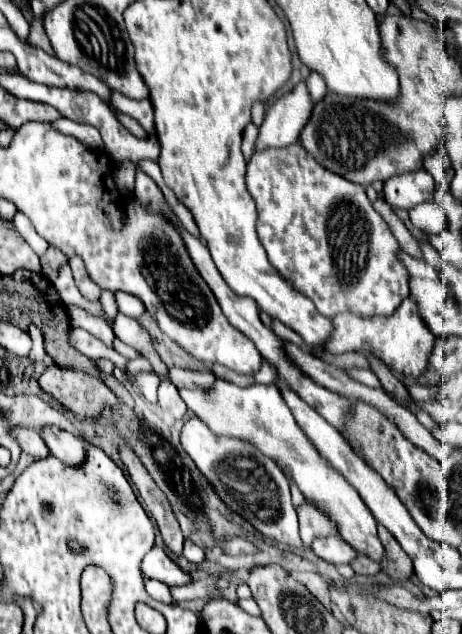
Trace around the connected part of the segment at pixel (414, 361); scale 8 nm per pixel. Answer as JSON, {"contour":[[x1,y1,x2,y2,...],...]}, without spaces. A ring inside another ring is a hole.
{"contour":[[406,298,392,316,356,316,356,314,338,314,332,318,334,322,334,336,332,342,326,346,332,354,344,354,344,352,372,352,380,360,384,360,390,368,404,376,418,378,428,370,430,356,434,350,436,336,428,328,428,324,418,314,418,304,414,298]]}

